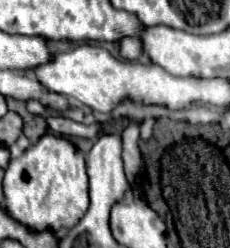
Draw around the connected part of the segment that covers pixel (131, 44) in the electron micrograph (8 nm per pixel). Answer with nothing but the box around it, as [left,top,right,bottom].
[120,38,142,60]

